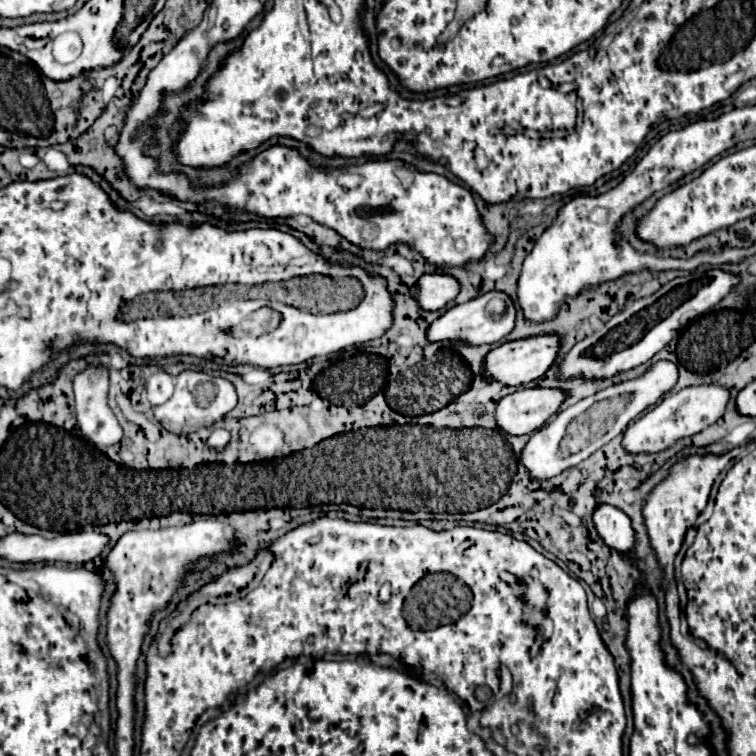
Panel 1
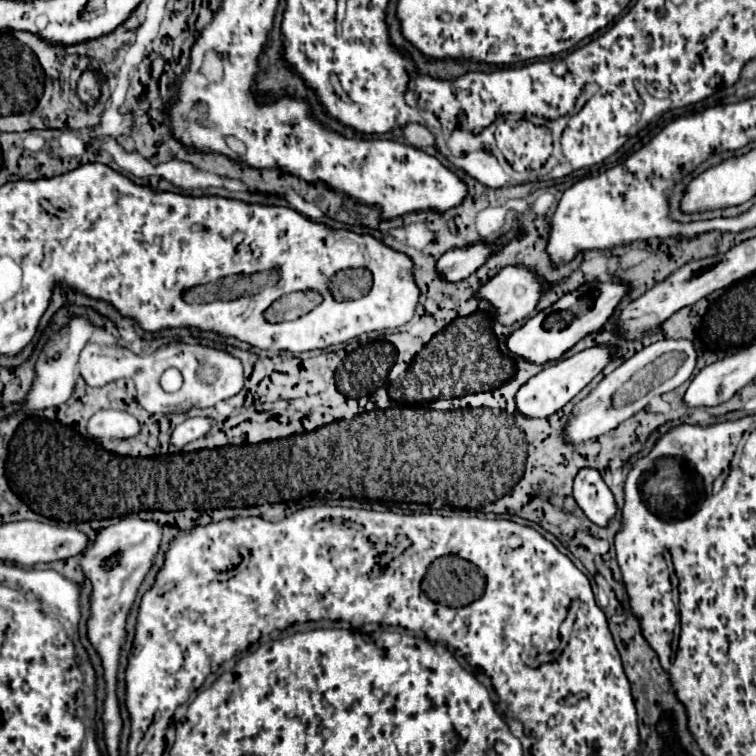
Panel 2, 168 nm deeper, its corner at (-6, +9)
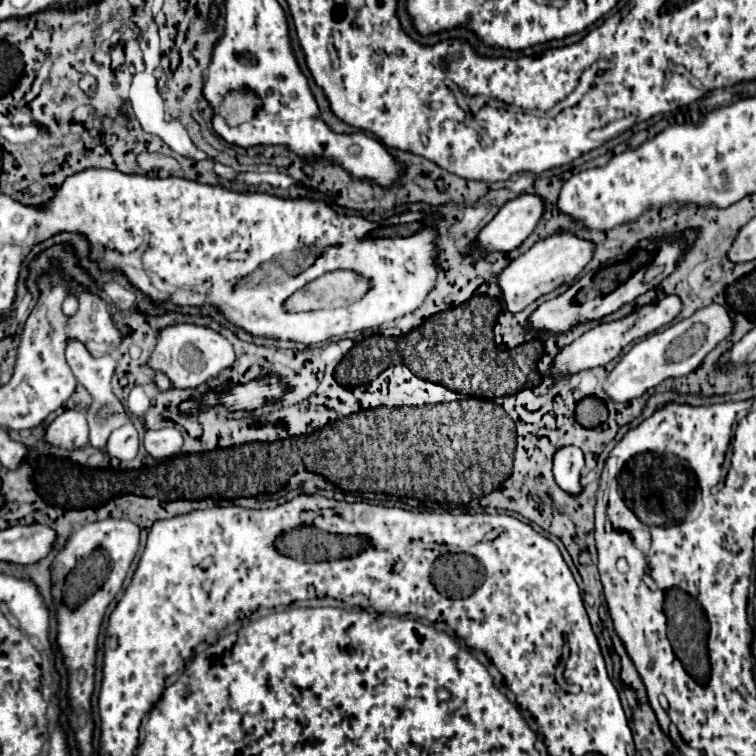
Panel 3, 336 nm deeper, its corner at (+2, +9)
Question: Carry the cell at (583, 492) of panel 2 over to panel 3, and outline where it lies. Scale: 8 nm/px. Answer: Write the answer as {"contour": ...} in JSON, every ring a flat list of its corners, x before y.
{"contour":[[564,447,554,455,554,479,558,487,570,495,580,495,582,491,582,471,584,455,578,447]]}

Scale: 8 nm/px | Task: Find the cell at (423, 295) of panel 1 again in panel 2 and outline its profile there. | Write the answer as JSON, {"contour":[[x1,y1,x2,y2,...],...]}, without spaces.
{"contour":[[500,237,496,241,480,241,468,247,450,249,438,259,438,273,448,281,460,281,470,277,478,267,482,267,488,257,498,253,508,243,506,237]]}

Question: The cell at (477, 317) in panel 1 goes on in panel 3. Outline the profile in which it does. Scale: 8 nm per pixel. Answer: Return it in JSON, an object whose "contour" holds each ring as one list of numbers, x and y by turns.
{"contour":[[556,233,556,235,550,235,548,239,538,241,530,251,510,261,508,267,504,267,504,271,500,271,498,275,498,287,502,291,506,311,518,313,526,309,526,305,534,303,538,297,558,289,560,285,572,283,574,277,592,259,592,251,594,251,594,245,590,241,578,239,570,233]]}

